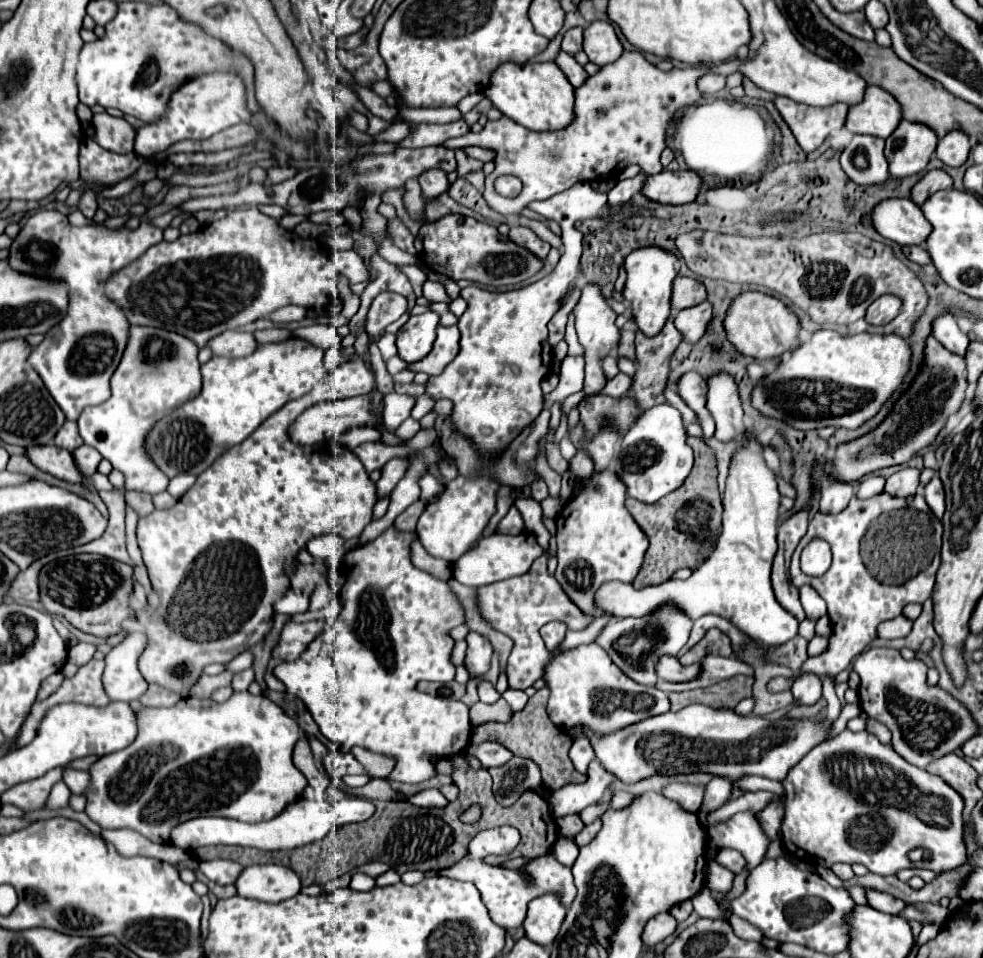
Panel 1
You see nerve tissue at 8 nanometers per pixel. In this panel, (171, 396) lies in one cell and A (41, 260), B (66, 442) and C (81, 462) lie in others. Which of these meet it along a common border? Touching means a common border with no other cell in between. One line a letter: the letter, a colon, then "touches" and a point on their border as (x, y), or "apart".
A: touches (110, 378)
B: touches (78, 432)
C: touches (94, 447)

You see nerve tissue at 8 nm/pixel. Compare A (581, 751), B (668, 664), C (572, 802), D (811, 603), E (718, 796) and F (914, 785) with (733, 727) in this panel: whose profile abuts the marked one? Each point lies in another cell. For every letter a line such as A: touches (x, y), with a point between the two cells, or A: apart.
A: touches (590, 744)
B: apart
C: touches (605, 767)
D: apart
E: touches (723, 775)
F: touches (801, 759)

